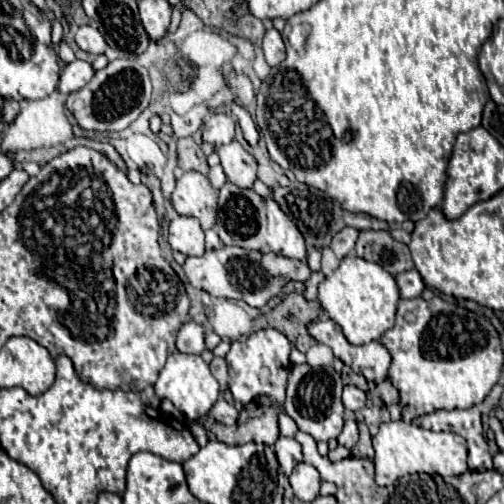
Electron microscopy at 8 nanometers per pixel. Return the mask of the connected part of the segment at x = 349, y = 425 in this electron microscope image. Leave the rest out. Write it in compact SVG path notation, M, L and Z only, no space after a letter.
M346 419L346 421L344 421L344 429L342 429L342 433L338 435L338 445L352 449L356 441L358 441L358 425L356 425L354 419Z

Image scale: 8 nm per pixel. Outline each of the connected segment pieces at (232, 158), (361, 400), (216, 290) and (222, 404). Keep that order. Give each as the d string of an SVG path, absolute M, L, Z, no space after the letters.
M238 141L222 145L222 149L218 149L218 155L230 183L238 187L252 187L256 181L256 161Z
M346 385L344 387L344 393L342 393L342 401L344 401L344 407L350 409L350 411L360 411L364 405L366 405L366 393L354 385Z
M222 247L206 251L202 257L188 257L182 265L188 281L214 297L242 299L252 307L264 307L288 281L304 283L310 277L310 269L302 261L290 261L288 257L274 257L262 253L246 253L238 247Z
M222 397L214 403L214 409L210 409L210 415L218 421L218 423L224 423L224 425L236 425L238 421L238 411L234 405L226 403Z

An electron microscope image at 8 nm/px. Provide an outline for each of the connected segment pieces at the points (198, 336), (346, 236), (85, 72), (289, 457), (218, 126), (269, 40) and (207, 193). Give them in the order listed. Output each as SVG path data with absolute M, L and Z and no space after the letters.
M184 323L176 337L176 349L180 353L200 355L204 347L204 329L198 323Z
M344 227L342 231L338 231L338 233L332 237L330 249L334 251L334 255L336 255L338 259L344 259L346 255L350 255L350 253L354 251L356 237L358 237L358 231L356 231L356 229Z
M72 61L64 67L64 71L60 73L60 83L58 83L58 91L68 95L68 93L74 93L74 91L80 91L94 75L94 69L90 63L86 61Z
M280 437L276 441L276 457L280 461L280 467L286 475L292 475L294 467L302 461L302 449L300 445L290 437Z
M214 113L206 119L202 129L202 141L212 143L216 149L222 145L222 139L228 139L228 143L234 139L234 119L230 115Z
M276 29L266 31L264 35L264 43L262 43L262 51L264 51L264 59L270 67L276 67L284 61L286 53L284 53L284 41L280 37L280 33Z
M186 171L178 177L176 189L172 193L174 209L184 217L196 217L202 229L210 229L216 223L216 201L218 191L214 191L198 171Z

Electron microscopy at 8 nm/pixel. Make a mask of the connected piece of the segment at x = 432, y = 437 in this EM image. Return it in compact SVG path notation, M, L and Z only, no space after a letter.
M388 421L380 425L380 431L372 437L374 445L374 465L376 465L376 483L382 487L392 485L396 479L410 473L428 473L428 475L462 475L468 471L466 465L466 441L456 433L434 433L422 429L414 423Z

